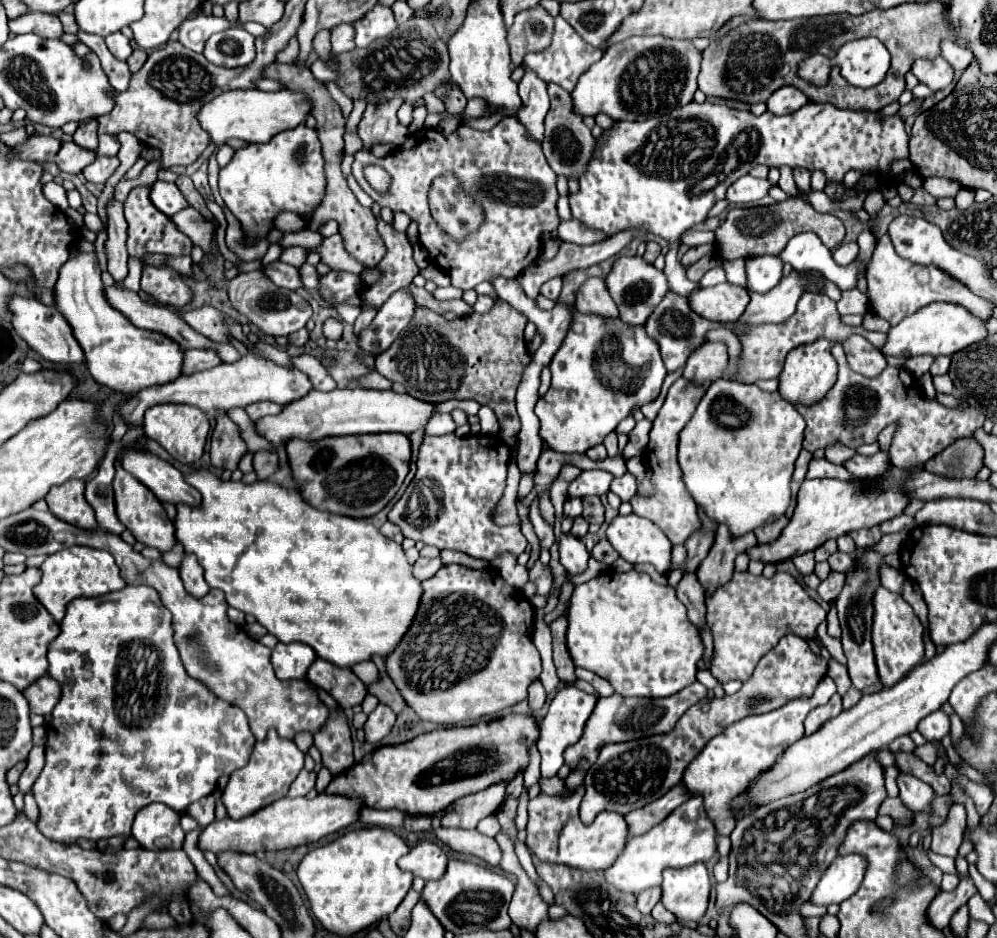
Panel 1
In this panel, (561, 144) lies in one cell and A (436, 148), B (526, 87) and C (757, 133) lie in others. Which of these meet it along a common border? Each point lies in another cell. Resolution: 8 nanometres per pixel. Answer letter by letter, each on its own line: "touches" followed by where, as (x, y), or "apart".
A: touches (547, 161)
B: touches (546, 112)
C: touches (590, 162)

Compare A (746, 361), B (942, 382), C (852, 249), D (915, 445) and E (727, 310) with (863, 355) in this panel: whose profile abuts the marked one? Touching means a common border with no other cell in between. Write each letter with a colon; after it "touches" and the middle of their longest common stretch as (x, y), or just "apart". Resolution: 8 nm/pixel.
A: touches (862, 337)
B: apart
C: apart
D: touches (857, 371)
E: apart

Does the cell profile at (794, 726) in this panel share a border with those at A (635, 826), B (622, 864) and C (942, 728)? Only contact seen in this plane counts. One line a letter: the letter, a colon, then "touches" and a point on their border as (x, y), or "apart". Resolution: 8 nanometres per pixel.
A: touches (685, 789)
B: touches (705, 811)
C: apart

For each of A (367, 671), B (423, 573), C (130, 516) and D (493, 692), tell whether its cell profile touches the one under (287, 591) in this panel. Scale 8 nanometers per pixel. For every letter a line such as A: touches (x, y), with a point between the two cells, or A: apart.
A: touches (361, 662)
B: touches (414, 574)
C: touches (174, 530)
D: touches (411, 623)

